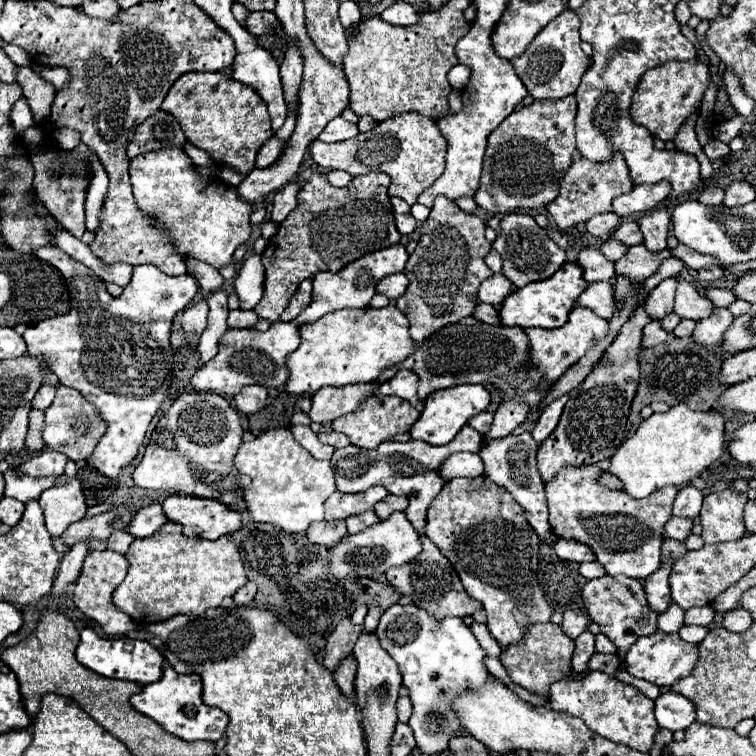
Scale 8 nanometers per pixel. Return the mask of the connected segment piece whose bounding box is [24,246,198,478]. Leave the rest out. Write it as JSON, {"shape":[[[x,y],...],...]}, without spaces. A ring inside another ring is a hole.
{"shape":[[[42,246],[36,250],[36,256],[62,272],[70,290],[72,308],[64,316],[48,318],[26,328],[24,342],[28,346],[28,354],[46,356],[52,362],[52,370],[58,376],[58,382],[78,390],[87,400],[92,400],[92,404],[110,422],[108,432],[96,446],[94,456],[88,458],[88,464],[94,466],[100,474],[116,478],[118,472],[138,456],[146,428],[168,396],[172,384],[174,350],[170,340],[158,342],[158,338],[170,336],[170,312],[184,310],[195,297],[198,284],[190,274],[168,276],[160,268],[144,264],[134,268],[134,276],[124,288],[122,296],[112,298],[98,276],[92,276],[88,268],[72,260],[58,246]],[[122,390],[138,392],[138,396],[122,396]]]}

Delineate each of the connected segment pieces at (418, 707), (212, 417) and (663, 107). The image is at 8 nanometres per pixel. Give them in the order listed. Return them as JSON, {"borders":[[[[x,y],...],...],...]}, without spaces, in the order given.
{"borders":[[[[392,604],[382,614],[376,636],[402,672],[402,684],[412,702],[408,726],[414,730],[416,748],[422,754],[440,754],[448,750],[450,740],[464,734],[452,708],[454,698],[464,690],[480,690],[492,678],[484,664],[486,652],[462,618],[438,620],[414,604]]],[[[210,392],[180,394],[156,424],[144,458],[132,478],[140,488],[214,498],[230,506],[242,500],[242,490],[250,486],[250,478],[240,474],[234,466],[234,456],[242,446],[242,434],[240,416],[226,398]]],[[[696,58],[684,62],[670,60],[668,64],[660,64],[644,72],[644,76],[640,78],[636,94],[632,96],[632,104],[630,104],[632,120],[648,128],[652,136],[670,142],[676,138],[680,126],[700,108],[708,84],[710,84],[708,66]]]]}

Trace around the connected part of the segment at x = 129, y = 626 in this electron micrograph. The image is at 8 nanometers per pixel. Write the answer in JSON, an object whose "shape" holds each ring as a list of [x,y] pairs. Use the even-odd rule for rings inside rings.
{"shape":[[[92,550],[92,552],[86,554],[84,564],[82,564],[82,572],[80,572],[80,576],[78,576],[76,584],[74,584],[74,606],[86,618],[98,622],[108,636],[124,634],[124,632],[134,630],[138,626],[126,612],[118,610],[112,604],[112,592],[124,580],[126,572],[128,572],[128,560],[126,560],[124,554],[118,554],[118,552],[112,552],[112,550],[104,550],[104,552]]]}

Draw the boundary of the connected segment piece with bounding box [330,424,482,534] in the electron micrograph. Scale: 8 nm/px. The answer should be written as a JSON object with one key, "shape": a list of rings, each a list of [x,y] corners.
{"shape":[[[468,424],[456,434],[456,438],[446,446],[432,446],[422,440],[408,440],[408,442],[382,442],[374,450],[362,450],[358,446],[346,446],[338,448],[330,460],[332,470],[336,474],[336,488],[344,494],[364,492],[370,486],[384,486],[394,496],[406,496],[410,500],[410,506],[406,510],[408,520],[412,520],[412,526],[424,534],[426,526],[426,512],[432,504],[432,500],[440,494],[444,480],[438,476],[438,466],[454,452],[478,452],[482,444],[482,434],[478,434]]]}

